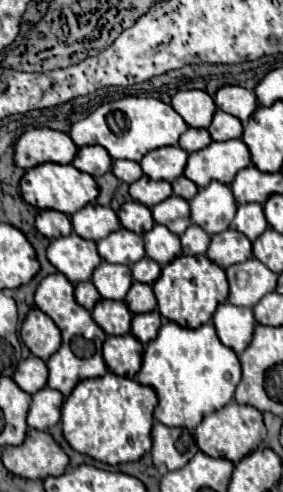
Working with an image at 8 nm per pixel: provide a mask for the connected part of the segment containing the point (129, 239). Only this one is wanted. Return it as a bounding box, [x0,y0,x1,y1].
[98,228,146,266]

